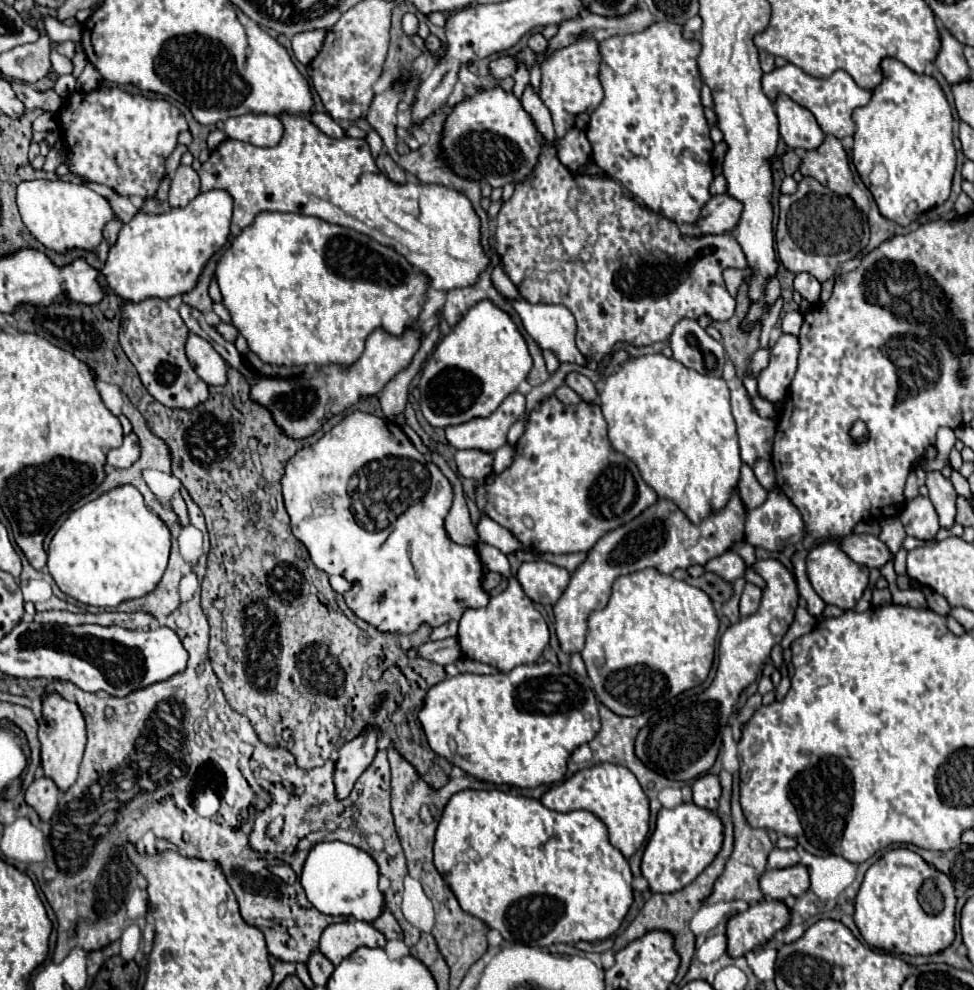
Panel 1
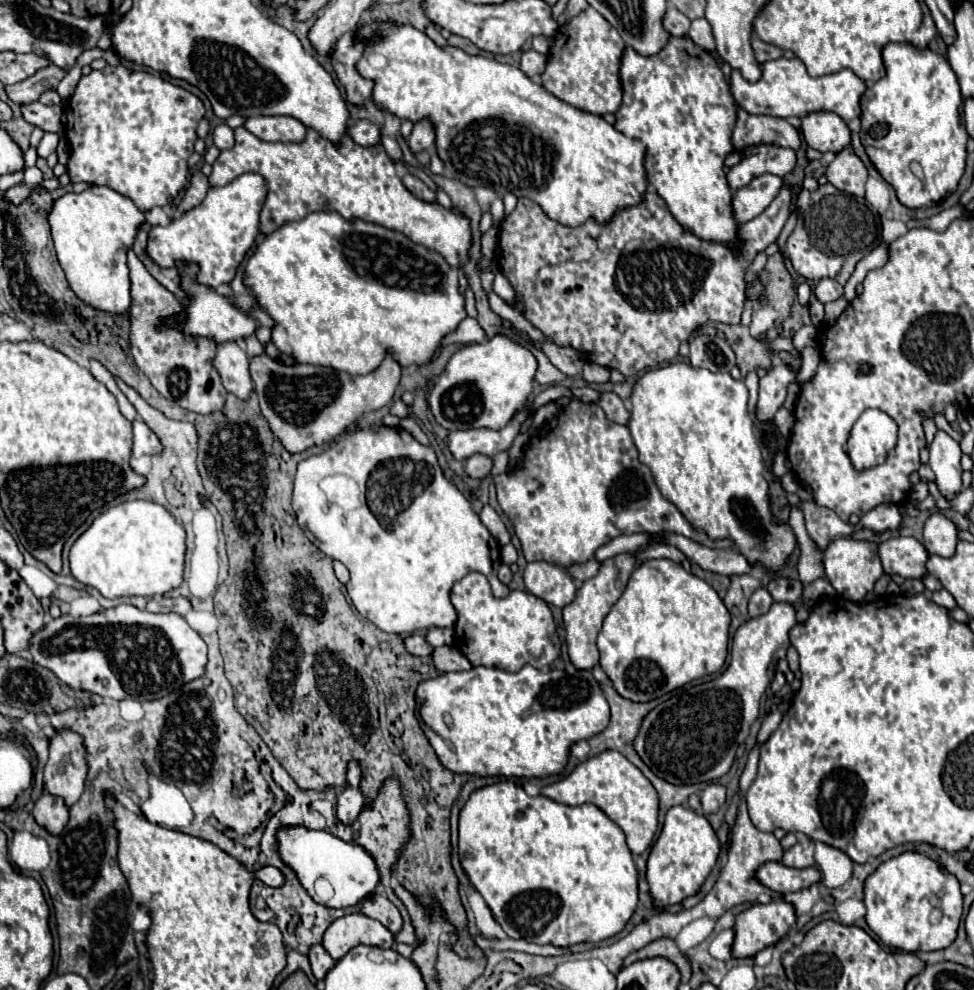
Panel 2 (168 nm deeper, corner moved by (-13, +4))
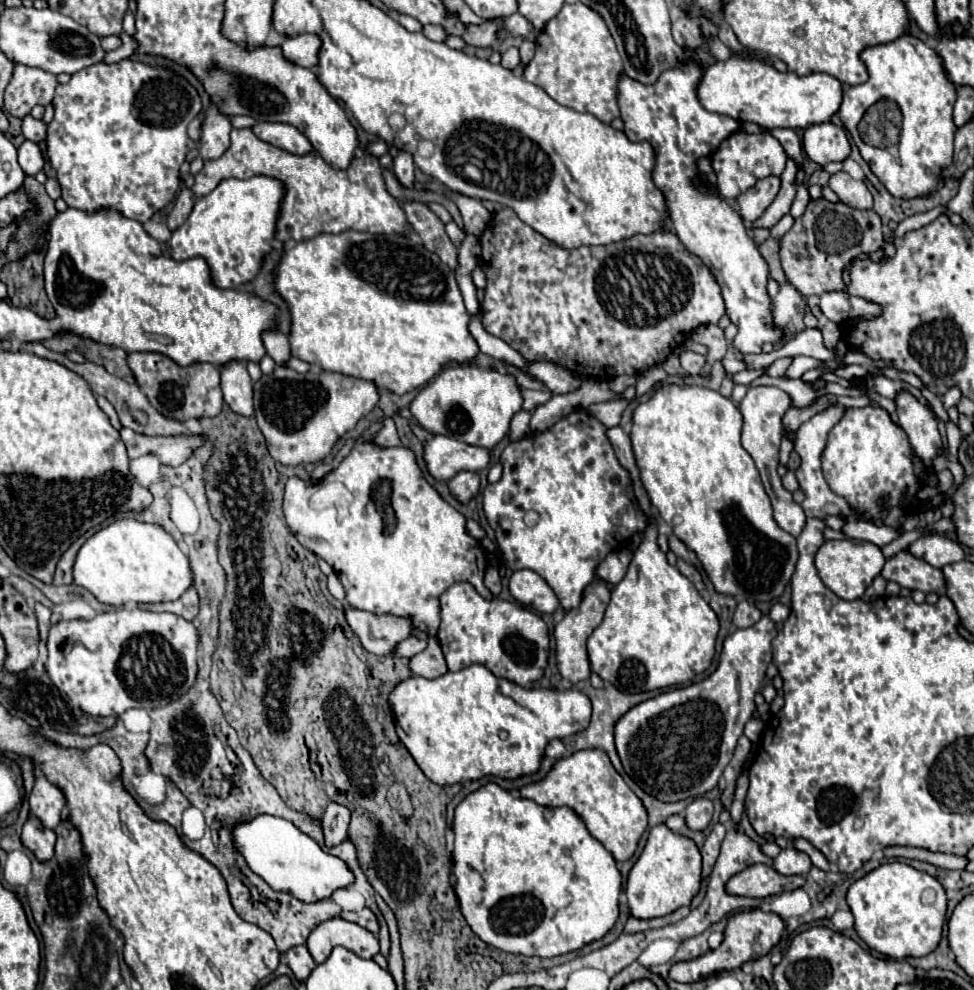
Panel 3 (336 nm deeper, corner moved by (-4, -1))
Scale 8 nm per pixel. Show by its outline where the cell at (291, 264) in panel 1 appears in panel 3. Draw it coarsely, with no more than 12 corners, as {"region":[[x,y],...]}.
{"region":[[319,233],[273,289],[291,355],[403,395],[479,351],[453,271]]}

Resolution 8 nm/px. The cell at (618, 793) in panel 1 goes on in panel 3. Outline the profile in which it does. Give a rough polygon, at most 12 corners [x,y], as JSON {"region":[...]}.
{"region":[[599,749],[559,759],[521,797],[571,807],[619,863],[647,811]]}

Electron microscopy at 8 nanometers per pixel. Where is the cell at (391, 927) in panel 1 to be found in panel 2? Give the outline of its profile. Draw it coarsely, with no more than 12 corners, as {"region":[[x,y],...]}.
{"region":[[384,894],[362,902],[362,914],[392,934],[402,928],[398,908]]}

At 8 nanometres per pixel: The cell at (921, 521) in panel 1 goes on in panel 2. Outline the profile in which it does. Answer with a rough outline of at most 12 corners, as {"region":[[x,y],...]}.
{"region":[[942,514],[924,524],[930,554],[952,558],[958,528]]}

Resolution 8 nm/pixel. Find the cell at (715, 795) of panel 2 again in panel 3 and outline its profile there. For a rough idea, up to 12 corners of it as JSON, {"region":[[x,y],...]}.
{"region":[[705,797],[687,807],[687,827],[703,831],[713,817],[713,803]]}

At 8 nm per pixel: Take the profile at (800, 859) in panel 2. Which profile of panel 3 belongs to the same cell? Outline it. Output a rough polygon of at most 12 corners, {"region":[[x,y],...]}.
{"region":[[783,849],[773,867],[781,875],[807,875],[811,859],[797,849]]}

